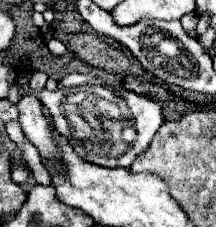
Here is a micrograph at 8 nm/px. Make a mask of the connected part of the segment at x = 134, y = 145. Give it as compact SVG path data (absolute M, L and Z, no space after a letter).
M67 74L55 92L43 90L37 98L49 112L53 128L63 134L79 158L103 168L127 168L161 128L161 104L125 88L105 86L101 80L91 74Z

